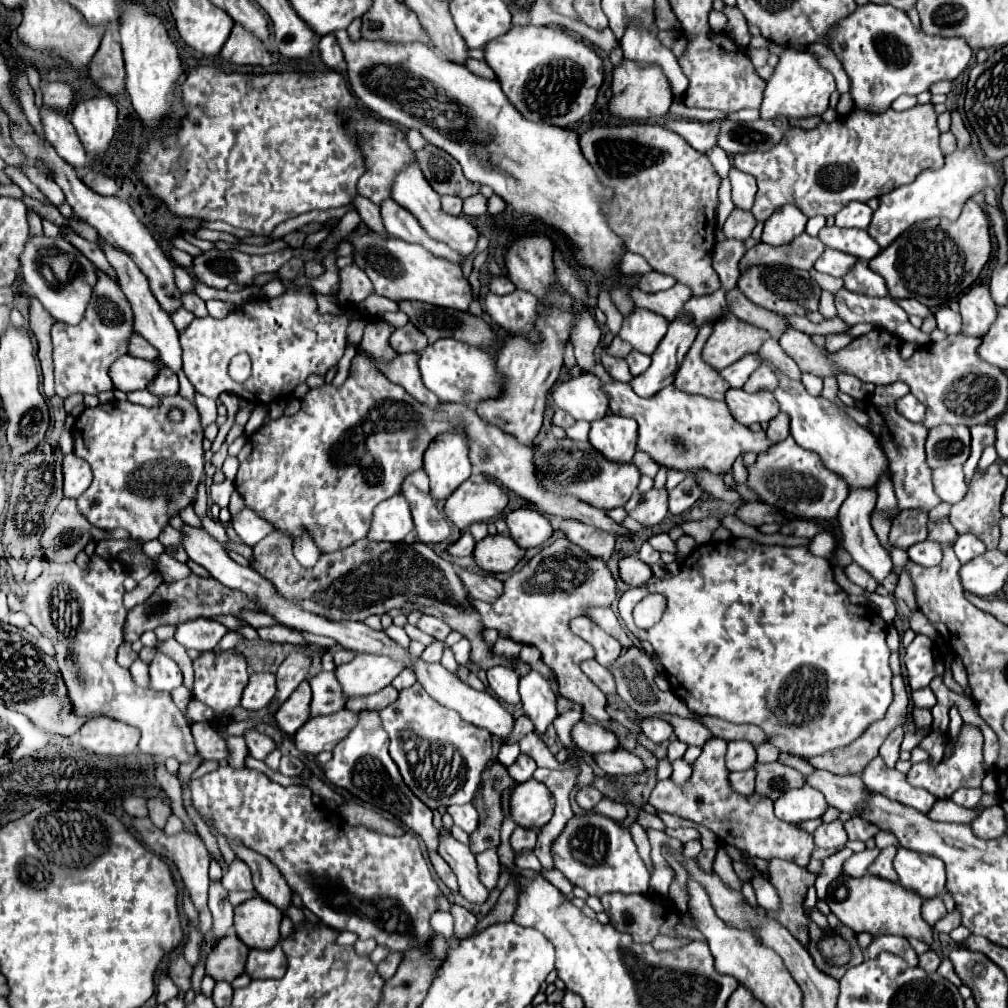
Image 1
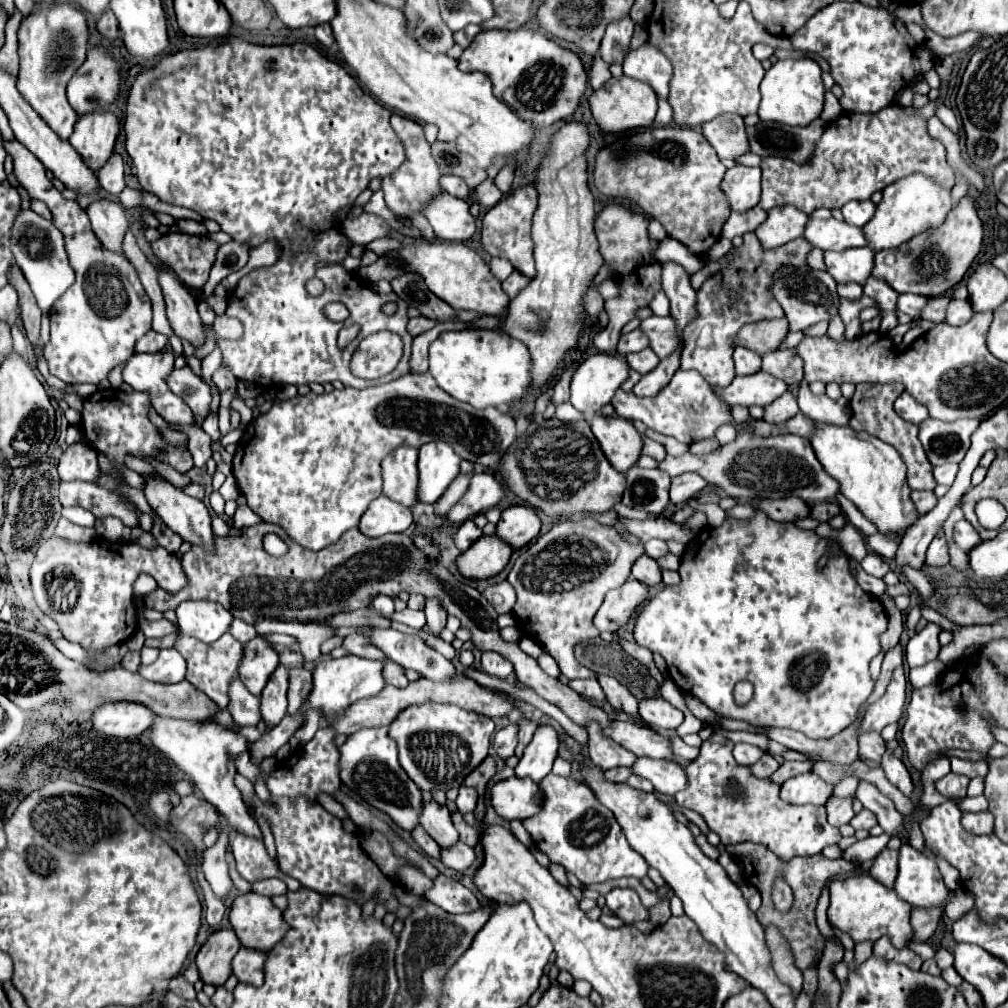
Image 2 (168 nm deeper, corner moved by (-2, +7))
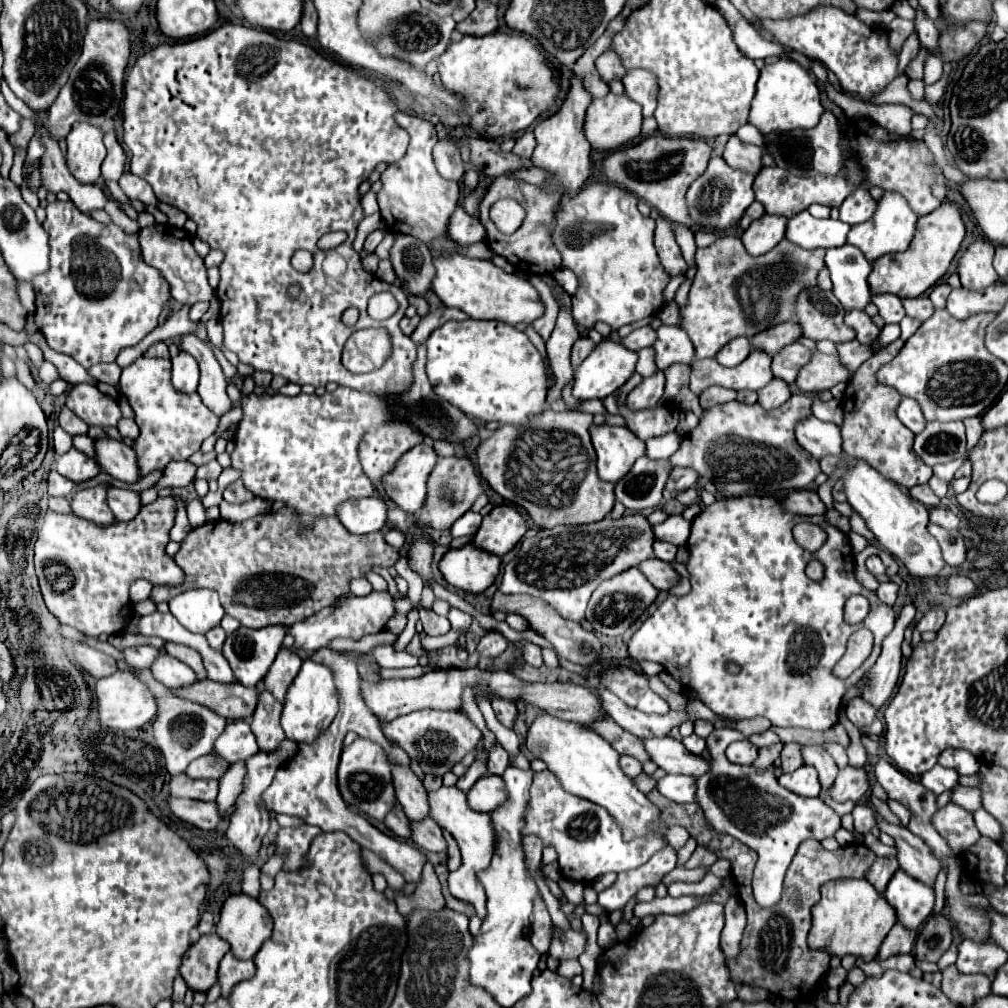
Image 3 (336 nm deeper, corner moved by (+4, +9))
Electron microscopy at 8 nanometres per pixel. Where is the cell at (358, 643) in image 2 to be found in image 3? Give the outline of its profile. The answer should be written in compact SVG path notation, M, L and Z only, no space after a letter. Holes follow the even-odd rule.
M377 645L371 651L371 655L381 667L415 667L417 665L417 657L405 651L397 651L393 645Z

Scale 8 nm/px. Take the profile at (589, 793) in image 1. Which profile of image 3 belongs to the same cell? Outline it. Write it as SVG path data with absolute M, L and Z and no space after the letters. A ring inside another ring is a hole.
M621 755L619 759L619 765L621 765L621 771L627 775L627 777L637 777L643 769L641 769L641 763L635 759L635 757L629 757L629 755Z

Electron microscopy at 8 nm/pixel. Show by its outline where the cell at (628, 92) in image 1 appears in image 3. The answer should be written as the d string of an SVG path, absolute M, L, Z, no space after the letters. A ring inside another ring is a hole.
M607 93L603 99L593 97L585 115L585 137L593 149L601 149L601 151L619 149L623 143L629 143L641 133L641 123L643 123L643 115L639 103L627 99L625 93L623 95Z

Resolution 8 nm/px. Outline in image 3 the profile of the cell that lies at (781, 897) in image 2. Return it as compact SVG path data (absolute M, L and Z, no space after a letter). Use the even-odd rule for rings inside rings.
M715 729L707 737L709 773L697 777L697 803L703 809L711 829L731 835L757 851L759 861L753 875L755 901L761 907L775 907L783 893L785 871L799 845L807 839L821 841L833 837L841 827L841 817L821 797L799 797L781 787L771 769L759 771L755 767L733 765L727 761L727 745L739 739L743 739L743 735L733 729Z

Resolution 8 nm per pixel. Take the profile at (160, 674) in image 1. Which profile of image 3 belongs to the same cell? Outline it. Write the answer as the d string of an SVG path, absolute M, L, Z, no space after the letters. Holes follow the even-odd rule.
M167 653L157 655L157 659L151 665L151 671L153 671L153 677L159 683L163 683L165 687L169 687L169 689L189 685L189 683L193 683L197 679L195 671L189 665L185 665L183 661L175 659L175 657L167 655Z

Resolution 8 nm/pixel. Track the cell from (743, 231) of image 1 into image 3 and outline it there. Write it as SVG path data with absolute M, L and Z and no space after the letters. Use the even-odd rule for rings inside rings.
M753 201L753 203L751 203L751 207L747 207L747 211L743 213L743 217L739 219L737 227L739 227L739 229L747 229L747 227L749 227L755 219L759 219L763 213L765 213L763 205L761 205L759 201Z

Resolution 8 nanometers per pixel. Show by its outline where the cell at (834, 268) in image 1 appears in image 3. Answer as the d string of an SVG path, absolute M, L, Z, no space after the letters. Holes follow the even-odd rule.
M843 245L827 249L825 265L831 273L833 293L847 311L863 309L871 301L871 289L867 283L871 263L857 247Z

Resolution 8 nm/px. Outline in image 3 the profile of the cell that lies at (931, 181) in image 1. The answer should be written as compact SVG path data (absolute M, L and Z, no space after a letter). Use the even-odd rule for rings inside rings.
M883 193L883 197L877 201L877 209L873 213L873 217L865 223L853 225L849 235L847 235L847 243L859 247L863 251L863 255L867 257L867 261L875 261L877 257L885 255L885 253L897 253L897 251L905 251L915 235L915 223L917 223L919 215L915 215L915 211L911 211L907 199L903 199L903 195L899 193Z

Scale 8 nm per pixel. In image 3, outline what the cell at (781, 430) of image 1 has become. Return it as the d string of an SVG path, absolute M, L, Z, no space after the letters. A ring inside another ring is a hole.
M773 379L757 395L759 395L759 405L763 409L775 409L775 407L781 407L791 397L791 389L789 389L787 383L783 383L779 379Z

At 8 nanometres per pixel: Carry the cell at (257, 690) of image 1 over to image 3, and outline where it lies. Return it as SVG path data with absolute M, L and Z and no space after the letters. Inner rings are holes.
M279 625L263 629L239 627L233 635L227 637L223 655L239 683L245 687L255 687L267 675L277 651L281 649L285 633L287 629Z

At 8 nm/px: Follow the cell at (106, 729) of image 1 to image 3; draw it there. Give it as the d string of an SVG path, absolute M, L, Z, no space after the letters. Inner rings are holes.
M115 671L113 675L99 679L95 687L95 695L97 695L97 719L99 725L105 729L113 729L113 731L139 729L157 715L155 697L133 673Z

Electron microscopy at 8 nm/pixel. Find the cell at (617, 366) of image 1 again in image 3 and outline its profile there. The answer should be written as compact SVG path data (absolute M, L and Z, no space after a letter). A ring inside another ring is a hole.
M595 183L583 187L573 199L565 201L553 221L553 243L563 257L563 265L579 279L579 291L573 297L573 315L603 319L611 329L627 325L629 319L655 315L663 307L663 289L667 287L669 277L657 259L653 235L655 221L643 217L637 209L637 197L621 187Z

